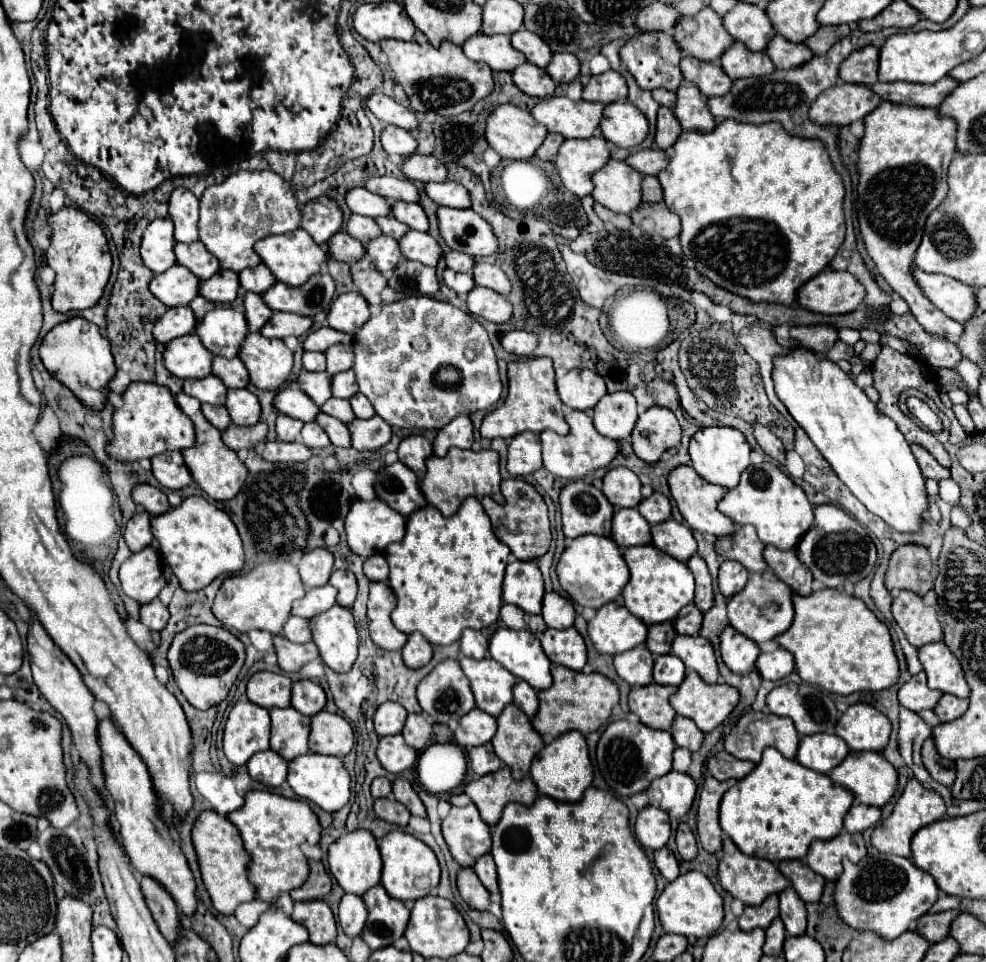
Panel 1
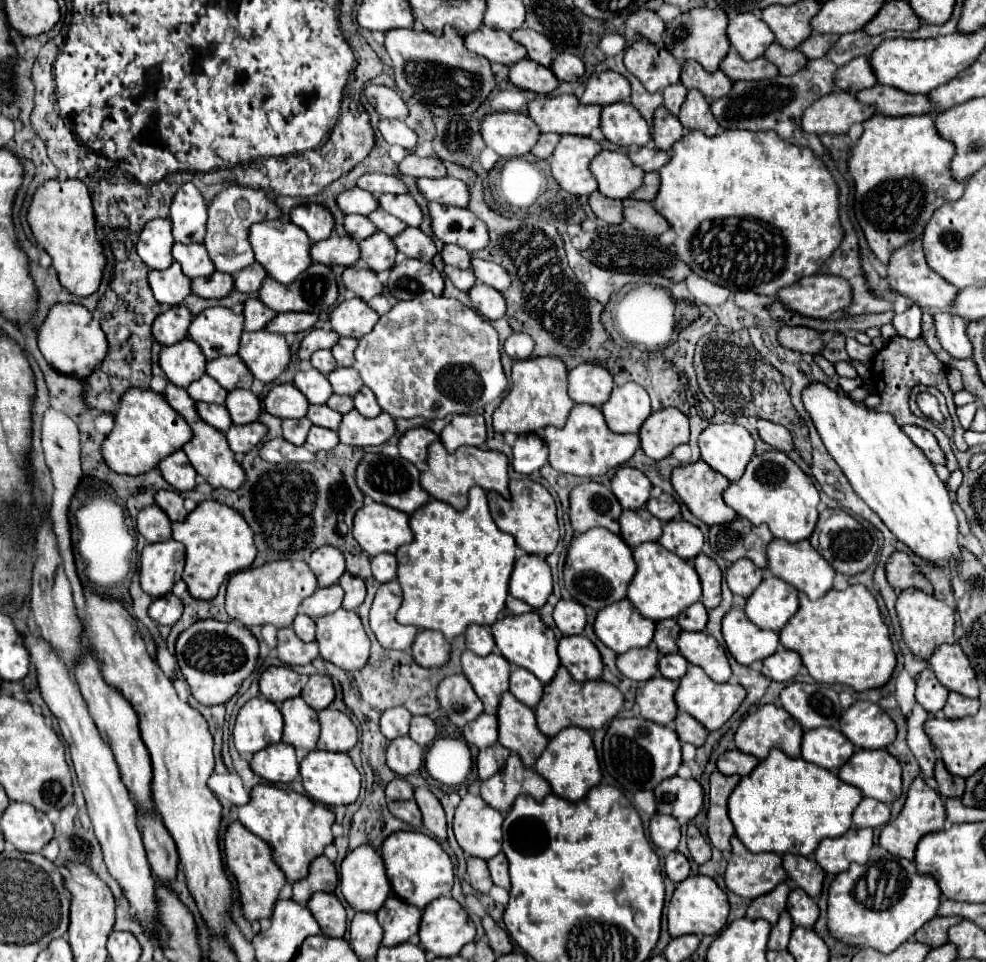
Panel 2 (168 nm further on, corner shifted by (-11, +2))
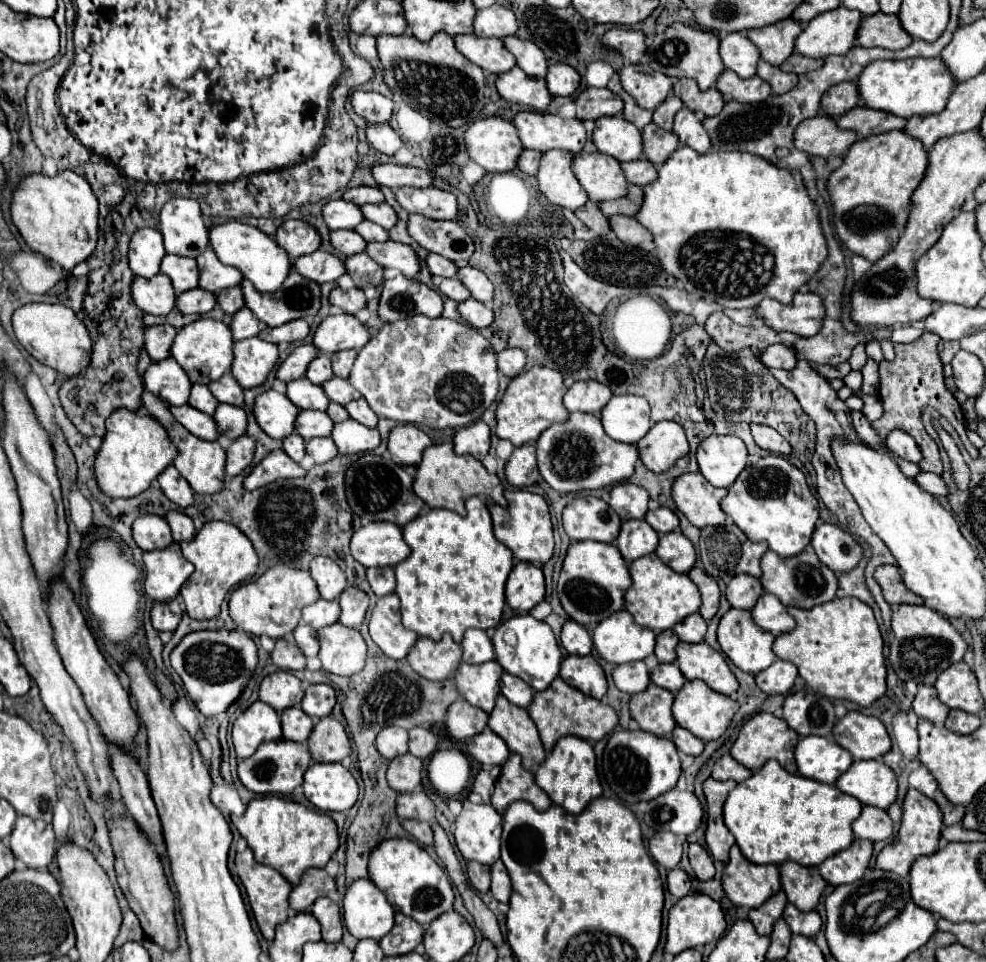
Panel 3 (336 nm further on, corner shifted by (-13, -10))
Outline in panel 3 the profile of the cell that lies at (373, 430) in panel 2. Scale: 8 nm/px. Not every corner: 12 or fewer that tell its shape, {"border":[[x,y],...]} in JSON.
{"border":[[356,420],[334,424],[340,454],[364,454],[380,446],[380,432]]}

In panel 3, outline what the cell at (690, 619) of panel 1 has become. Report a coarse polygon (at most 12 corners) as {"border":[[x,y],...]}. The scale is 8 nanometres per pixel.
{"border":[[690,614],[674,632],[682,642],[704,640],[706,622],[700,614]]}

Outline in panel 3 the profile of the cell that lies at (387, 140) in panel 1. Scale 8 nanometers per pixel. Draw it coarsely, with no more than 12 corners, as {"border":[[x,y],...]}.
{"border":[[368,124],[368,142],[394,156],[404,140],[390,124]]}

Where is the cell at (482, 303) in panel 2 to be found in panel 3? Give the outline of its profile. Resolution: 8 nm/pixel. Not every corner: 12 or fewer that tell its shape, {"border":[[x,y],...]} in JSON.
{"border":[[474,298],[460,302],[458,312],[474,328],[488,328],[494,310]]}

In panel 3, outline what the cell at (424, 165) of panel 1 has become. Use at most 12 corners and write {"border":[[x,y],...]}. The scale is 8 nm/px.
{"border":[[378,164],[372,174],[380,186],[426,188],[432,174],[414,166]]}

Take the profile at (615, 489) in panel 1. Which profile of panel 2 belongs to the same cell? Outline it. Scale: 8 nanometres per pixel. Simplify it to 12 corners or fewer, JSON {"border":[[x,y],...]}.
{"border":[[618,468],[612,492],[628,510],[642,508],[652,484],[636,468]]}

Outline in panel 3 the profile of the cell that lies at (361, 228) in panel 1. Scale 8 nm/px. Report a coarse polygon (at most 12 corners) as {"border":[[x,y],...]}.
{"border":[[354,230],[330,232],[330,242],[342,254],[366,250],[366,240]]}

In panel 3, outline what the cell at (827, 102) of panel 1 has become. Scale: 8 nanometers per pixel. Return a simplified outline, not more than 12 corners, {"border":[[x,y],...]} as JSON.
{"border":[[818,114],[798,124],[794,144],[810,156],[844,156],[858,140]]}

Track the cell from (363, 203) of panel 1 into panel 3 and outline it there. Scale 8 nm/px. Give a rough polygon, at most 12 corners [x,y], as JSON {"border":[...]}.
{"border":[[330,200],[322,216],[330,230],[362,222],[360,206]]}

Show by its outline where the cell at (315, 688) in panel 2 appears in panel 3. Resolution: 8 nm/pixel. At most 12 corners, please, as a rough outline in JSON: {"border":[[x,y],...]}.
{"border":[[310,684],[302,710],[312,720],[332,712],[336,692],[330,684]]}

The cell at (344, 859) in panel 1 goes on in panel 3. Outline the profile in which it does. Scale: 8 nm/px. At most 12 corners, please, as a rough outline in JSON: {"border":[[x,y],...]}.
{"border":[[370,878],[346,888],[346,928],[358,940],[380,940],[394,908]]}

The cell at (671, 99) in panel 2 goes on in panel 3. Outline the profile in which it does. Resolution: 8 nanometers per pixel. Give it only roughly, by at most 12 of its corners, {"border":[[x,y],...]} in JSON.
{"border":[[670,94],[656,110],[654,124],[672,130],[682,100]]}

